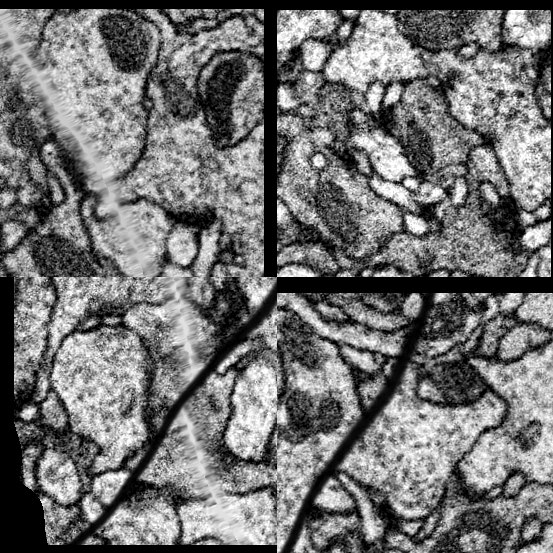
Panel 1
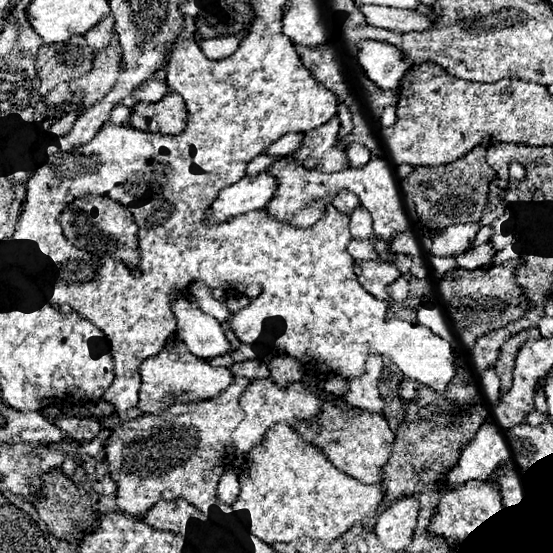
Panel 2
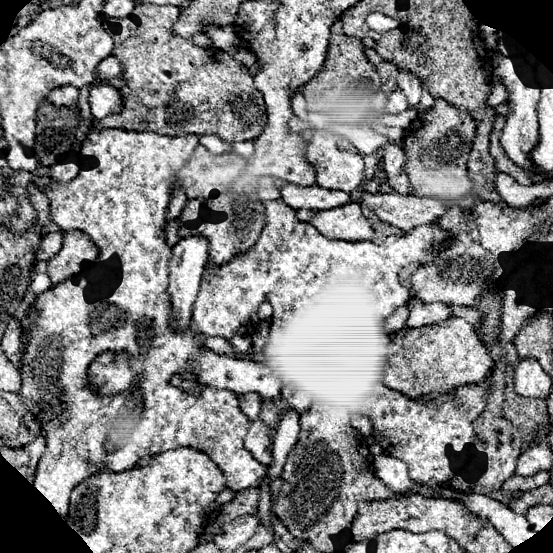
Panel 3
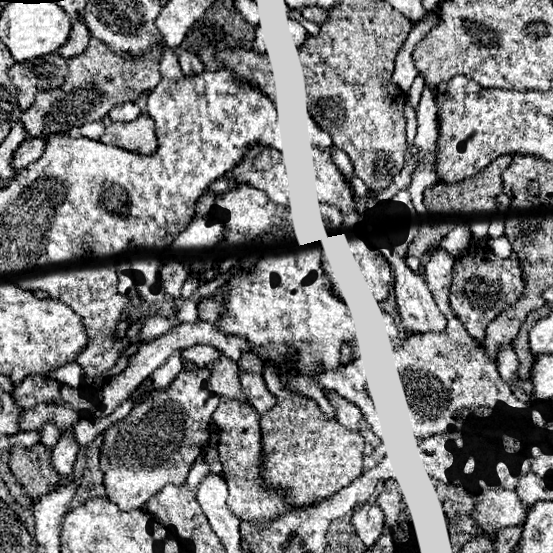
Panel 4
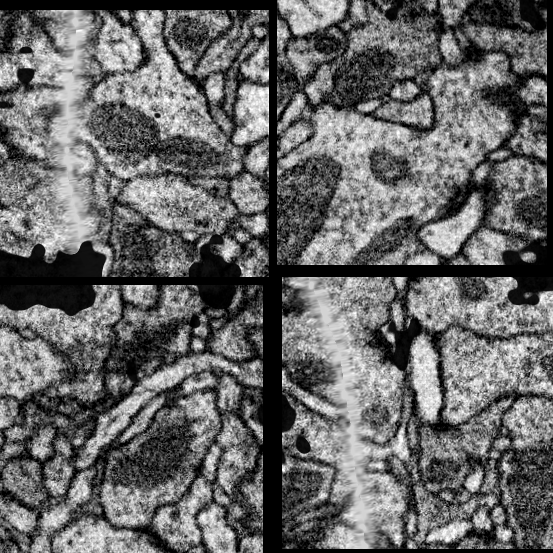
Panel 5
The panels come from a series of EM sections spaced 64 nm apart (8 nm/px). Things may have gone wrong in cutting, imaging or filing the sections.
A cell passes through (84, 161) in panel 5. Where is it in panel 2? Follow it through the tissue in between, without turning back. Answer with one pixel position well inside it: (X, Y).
(363, 392)

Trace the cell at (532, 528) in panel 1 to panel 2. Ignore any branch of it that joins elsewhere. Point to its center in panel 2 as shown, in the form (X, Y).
(493, 27)

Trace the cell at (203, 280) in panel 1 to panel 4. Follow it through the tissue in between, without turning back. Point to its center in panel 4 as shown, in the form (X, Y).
(201, 356)

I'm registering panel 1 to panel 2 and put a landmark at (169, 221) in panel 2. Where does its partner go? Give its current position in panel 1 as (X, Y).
(279, 440)

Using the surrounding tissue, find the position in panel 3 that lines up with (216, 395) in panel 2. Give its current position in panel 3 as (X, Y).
(314, 411)

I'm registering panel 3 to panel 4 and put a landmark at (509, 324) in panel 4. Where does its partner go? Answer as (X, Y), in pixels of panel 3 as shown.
(478, 155)

